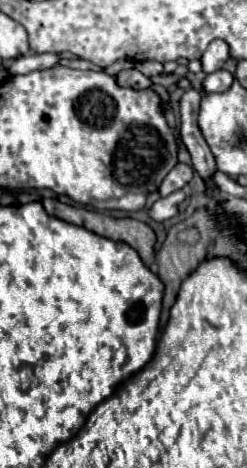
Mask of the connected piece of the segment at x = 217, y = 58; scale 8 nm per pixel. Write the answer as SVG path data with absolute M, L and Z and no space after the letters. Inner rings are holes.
M212 40L200 58L202 72L212 74L212 72L220 70L226 60L228 60L228 44L224 40Z

